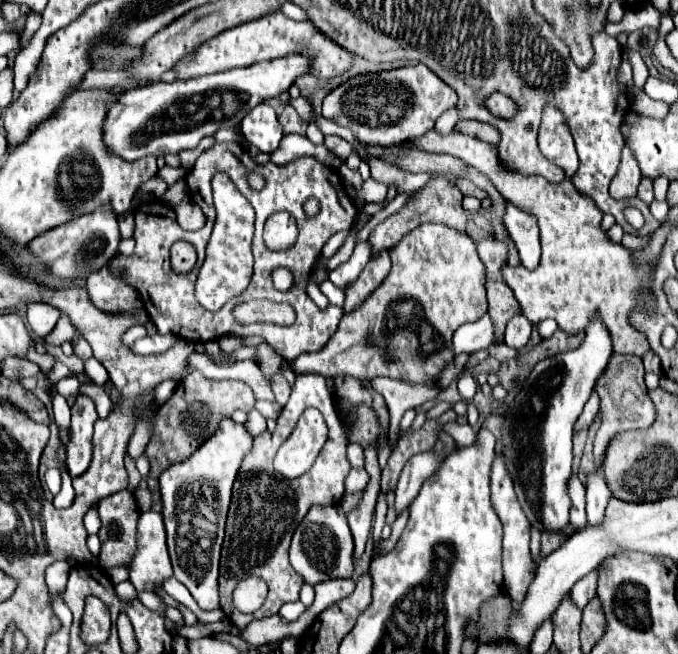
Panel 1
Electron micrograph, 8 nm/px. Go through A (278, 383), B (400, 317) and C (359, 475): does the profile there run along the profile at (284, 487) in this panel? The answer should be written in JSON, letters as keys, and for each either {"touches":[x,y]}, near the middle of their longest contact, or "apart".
{"A":{"touches":[289,396]},"B":{"touches":[313,374]},"C":{"touches":[344,480]}}

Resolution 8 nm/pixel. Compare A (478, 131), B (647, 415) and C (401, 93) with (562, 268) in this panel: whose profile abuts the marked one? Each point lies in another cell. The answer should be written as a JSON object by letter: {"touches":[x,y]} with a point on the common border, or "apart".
{"A":{"touches":[474,136]},"B":{"touches":[626,354]},"C":{"touches":[423,134]}}

